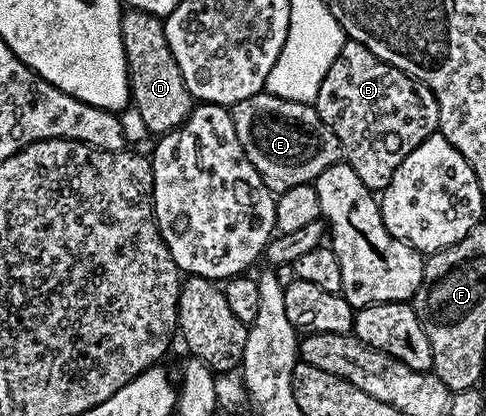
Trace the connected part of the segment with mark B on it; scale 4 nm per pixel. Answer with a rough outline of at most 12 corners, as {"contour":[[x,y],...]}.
{"contour":[[347,39],[320,118],[372,190],[438,132],[419,80]]}

